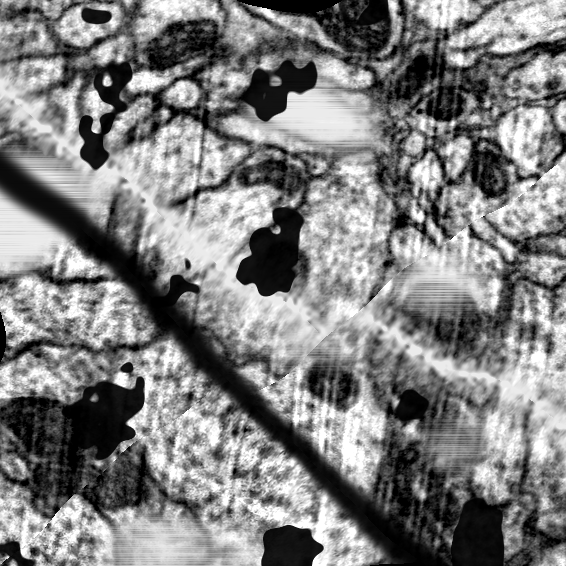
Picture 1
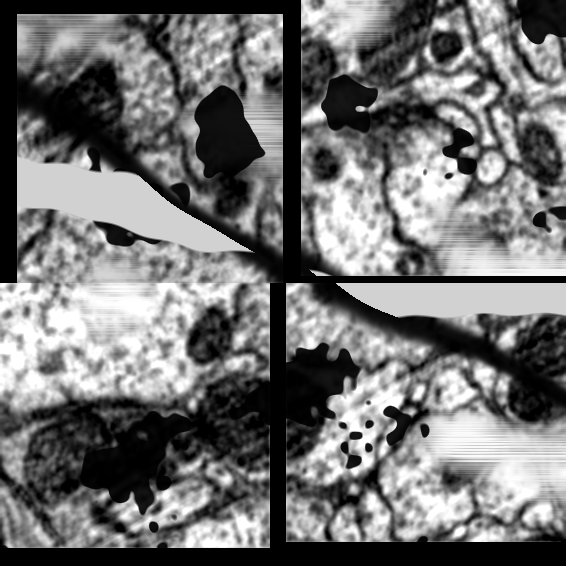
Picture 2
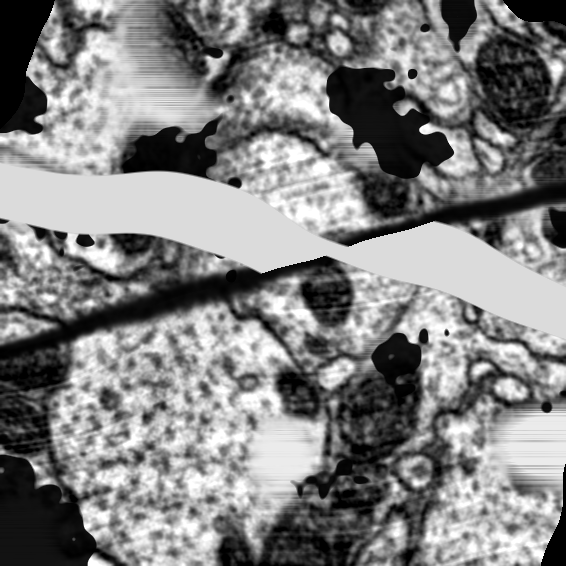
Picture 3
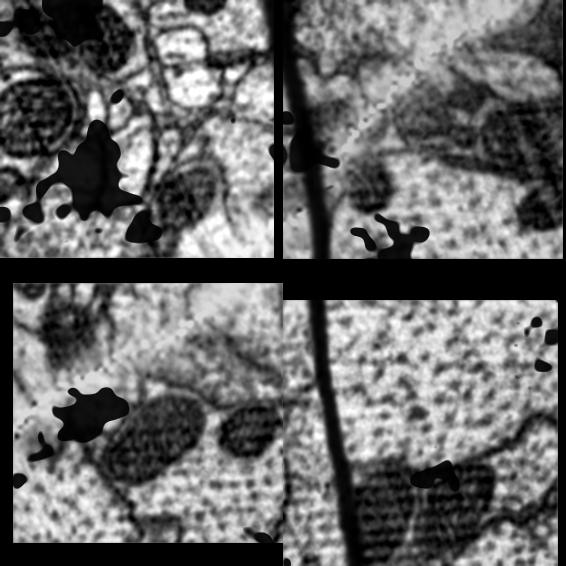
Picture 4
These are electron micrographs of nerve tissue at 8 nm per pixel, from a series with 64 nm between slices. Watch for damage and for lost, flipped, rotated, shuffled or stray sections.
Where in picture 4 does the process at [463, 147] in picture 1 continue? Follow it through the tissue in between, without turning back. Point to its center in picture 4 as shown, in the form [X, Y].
[175, 46]

